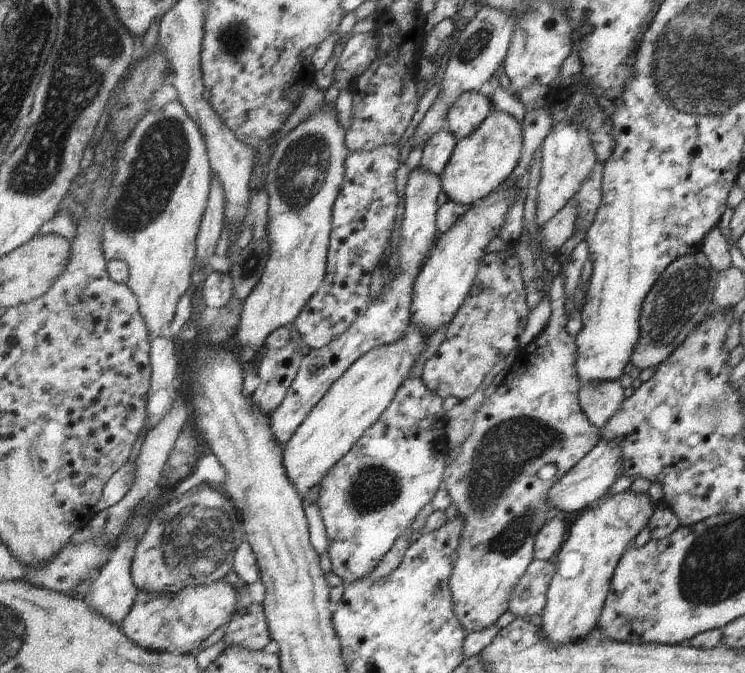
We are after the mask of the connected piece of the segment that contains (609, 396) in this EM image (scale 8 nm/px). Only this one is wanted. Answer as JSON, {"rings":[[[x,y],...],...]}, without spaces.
{"rings":[[[618,381],[581,383],[578,391],[579,409],[585,419],[599,431],[619,409],[624,400],[623,392]]]}

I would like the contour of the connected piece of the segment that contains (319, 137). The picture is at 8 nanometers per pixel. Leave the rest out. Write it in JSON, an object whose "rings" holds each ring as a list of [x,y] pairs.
{"rings":[[[322,104],[316,111],[278,142],[265,166],[263,188],[270,199],[267,240],[272,246],[264,276],[243,304],[236,332],[241,347],[249,346],[255,351],[266,347],[266,339],[275,330],[293,323],[299,317],[311,298],[318,294],[327,277],[330,239],[334,230],[334,207],[346,182],[346,161],[351,152],[346,144],[346,130],[334,106]]]}

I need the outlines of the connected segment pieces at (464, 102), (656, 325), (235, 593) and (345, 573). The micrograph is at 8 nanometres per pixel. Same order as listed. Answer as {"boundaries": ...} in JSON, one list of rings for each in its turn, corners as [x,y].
{"boundaries":[[[[470,91],[463,94],[451,108],[449,112],[449,131],[461,140],[464,137],[471,137],[479,126],[486,122],[489,116],[491,104],[487,102],[487,97],[478,94],[476,91]]],[[[703,254],[684,255],[663,270],[647,292],[639,316],[639,337],[630,366],[634,372],[657,366],[691,333],[698,322],[705,320],[713,308],[710,305],[716,282],[716,272],[709,268]]],[[[225,580],[196,585],[179,593],[157,595],[139,591],[131,613],[121,625],[122,632],[139,646],[161,653],[191,654],[223,624],[238,613],[240,590]]],[[[408,378],[400,388],[398,394],[395,396],[394,402],[391,402],[389,409],[383,414],[383,417],[374,425],[370,430],[367,430],[366,434],[351,448],[348,453],[331,471],[323,478],[323,481],[319,486],[319,498],[315,504],[320,509],[320,514],[325,524],[328,540],[329,551],[328,556],[331,563],[334,566],[333,573],[340,577],[344,584],[353,584],[360,579],[367,579],[375,571],[377,565],[379,565],[386,555],[396,546],[396,543],[409,531],[415,518],[419,516],[419,512],[432,503],[435,496],[442,488],[443,474],[446,471],[445,460],[447,460],[448,443],[446,438],[446,422],[447,414],[445,408],[443,408],[443,398],[438,396],[434,391],[431,391],[429,387],[423,383],[422,379]]]]}

